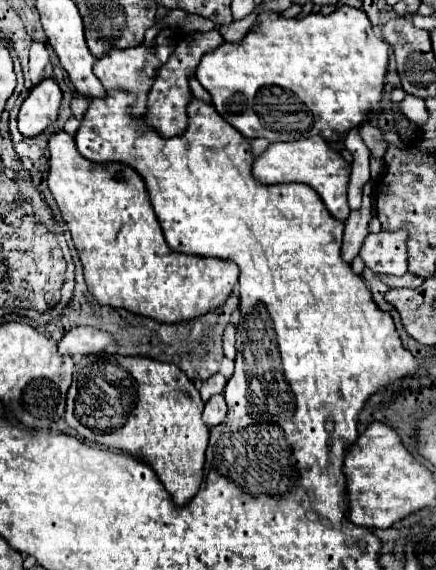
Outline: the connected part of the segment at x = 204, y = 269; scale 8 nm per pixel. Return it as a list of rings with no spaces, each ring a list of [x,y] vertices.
[[[64,130],[50,138],[48,150],[50,150],[48,160],[50,172],[46,182],[60,208],[62,220],[66,222],[72,234],[74,246],[78,250],[84,268],[86,286],[98,304],[124,308],[128,312],[152,318],[162,324],[178,324],[214,312],[218,306],[226,302],[234,284],[238,282],[238,266],[234,266],[234,262],[228,260],[172,252],[164,240],[144,178],[134,168],[122,162],[100,164],[86,160],[76,150],[74,138],[68,136]]]

